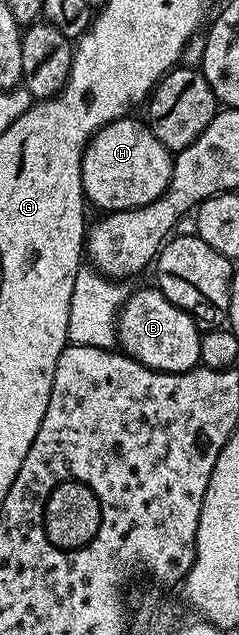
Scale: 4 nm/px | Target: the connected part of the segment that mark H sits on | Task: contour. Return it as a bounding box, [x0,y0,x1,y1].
[82,116,173,212]

